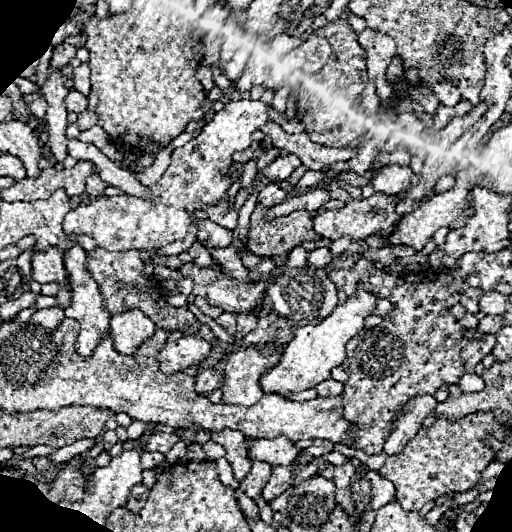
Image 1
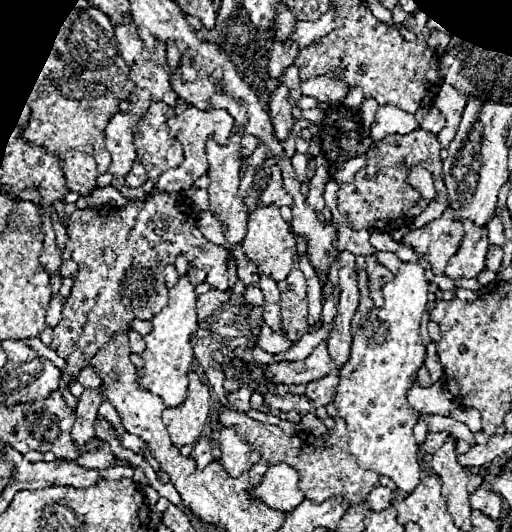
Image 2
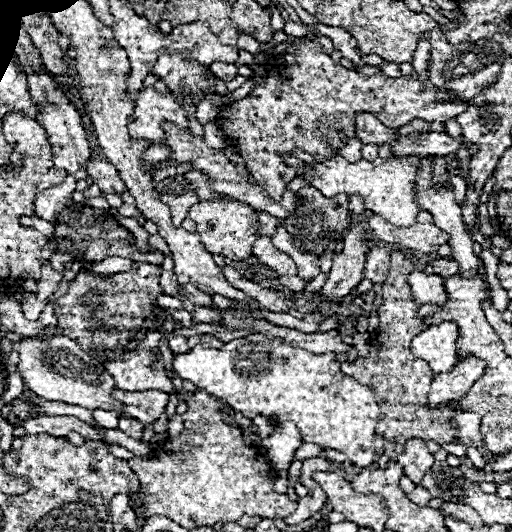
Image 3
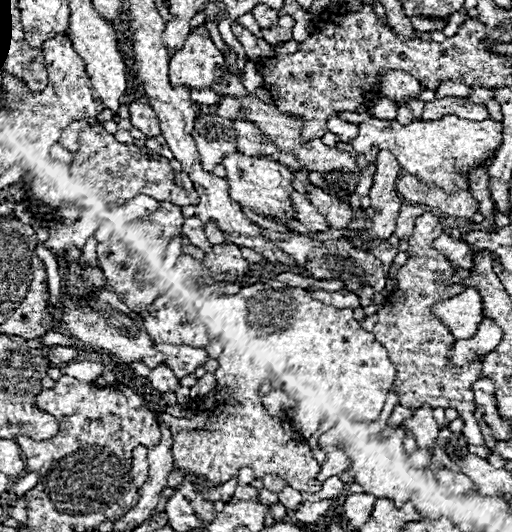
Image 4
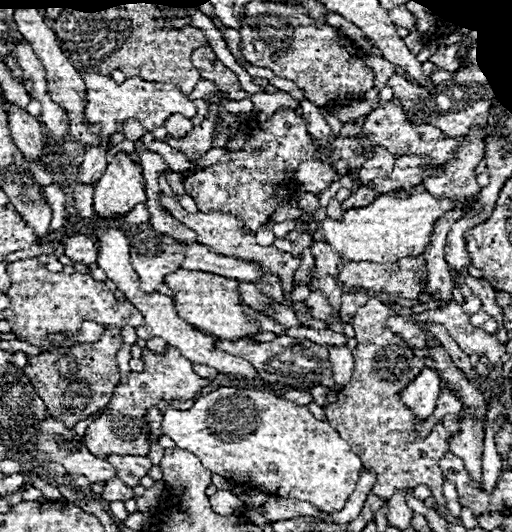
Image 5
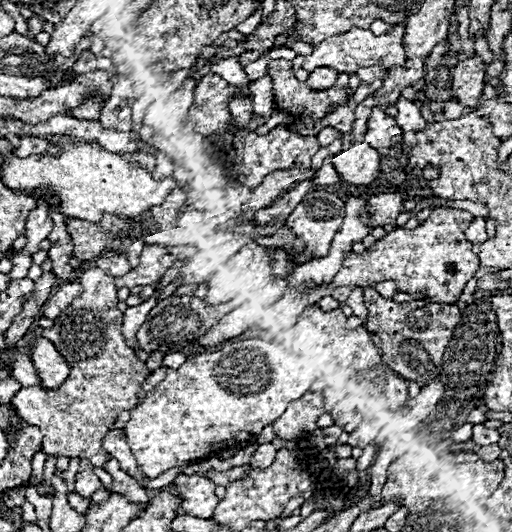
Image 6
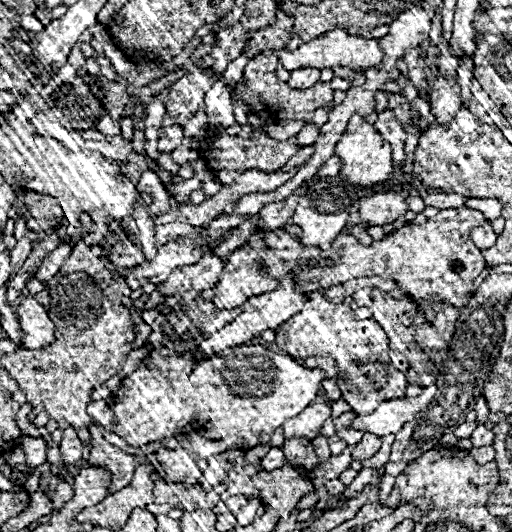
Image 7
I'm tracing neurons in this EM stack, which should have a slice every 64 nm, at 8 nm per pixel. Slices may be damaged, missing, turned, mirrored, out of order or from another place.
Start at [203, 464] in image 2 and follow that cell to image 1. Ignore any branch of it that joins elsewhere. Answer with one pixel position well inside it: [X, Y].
[205, 382]

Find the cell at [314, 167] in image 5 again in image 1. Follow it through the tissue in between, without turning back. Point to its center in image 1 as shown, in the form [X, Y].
[34, 369]

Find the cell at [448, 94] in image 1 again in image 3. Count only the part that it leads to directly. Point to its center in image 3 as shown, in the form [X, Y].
[49, 203]

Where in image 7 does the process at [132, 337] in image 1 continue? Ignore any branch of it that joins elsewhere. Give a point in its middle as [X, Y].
[36, 331]

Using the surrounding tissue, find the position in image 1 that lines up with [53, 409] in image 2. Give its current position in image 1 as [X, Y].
[315, 492]

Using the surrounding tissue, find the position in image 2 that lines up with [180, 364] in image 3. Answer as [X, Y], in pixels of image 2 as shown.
[412, 275]

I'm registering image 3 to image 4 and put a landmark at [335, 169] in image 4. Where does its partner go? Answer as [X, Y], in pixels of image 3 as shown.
[306, 214]

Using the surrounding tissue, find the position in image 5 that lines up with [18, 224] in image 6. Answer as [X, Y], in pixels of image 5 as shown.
[482, 256]

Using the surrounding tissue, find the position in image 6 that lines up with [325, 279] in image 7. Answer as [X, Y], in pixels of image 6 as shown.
[319, 287]

